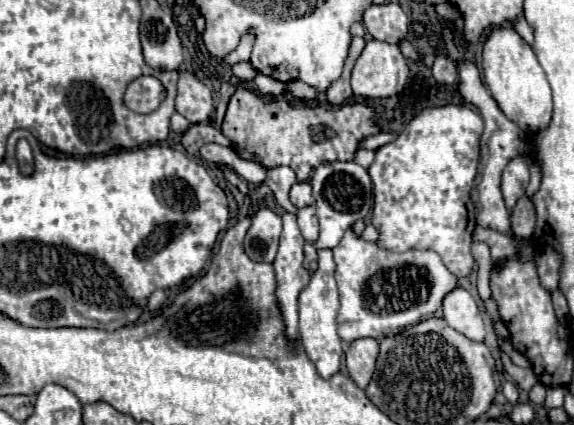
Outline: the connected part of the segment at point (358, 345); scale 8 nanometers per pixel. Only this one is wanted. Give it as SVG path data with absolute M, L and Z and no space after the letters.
M374 338L354 340L346 352L346 368L358 388L366 388L372 380L378 358L378 342Z

